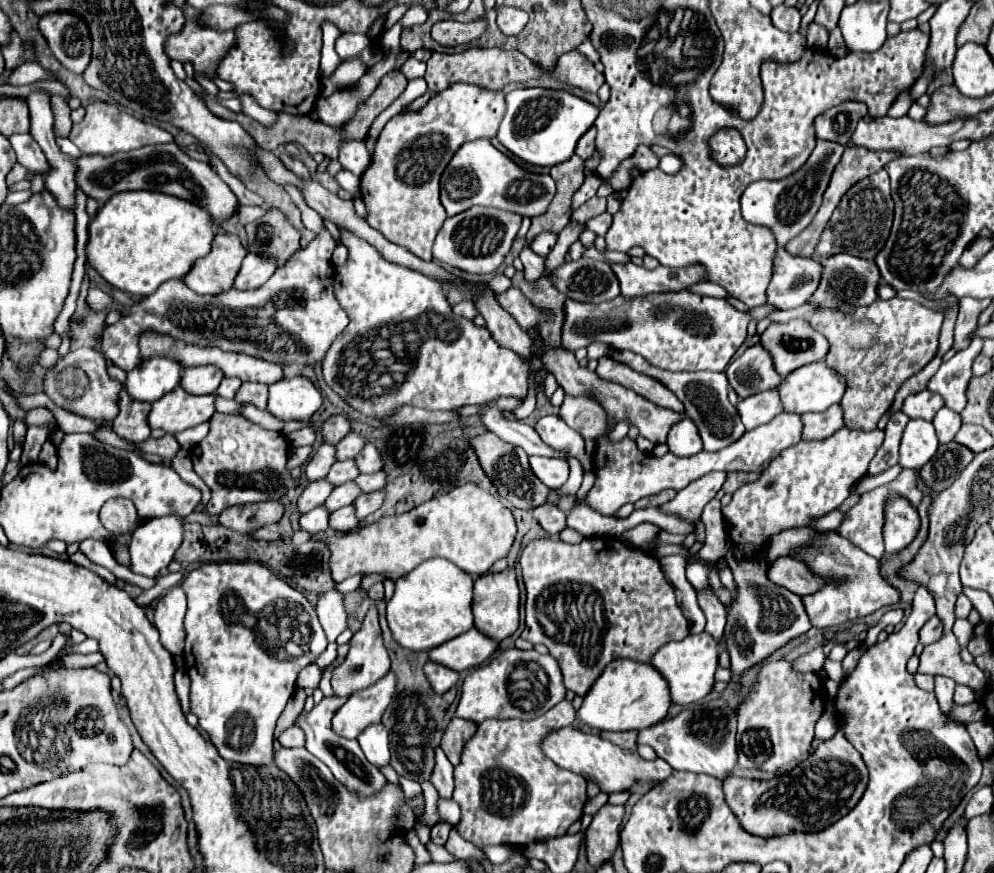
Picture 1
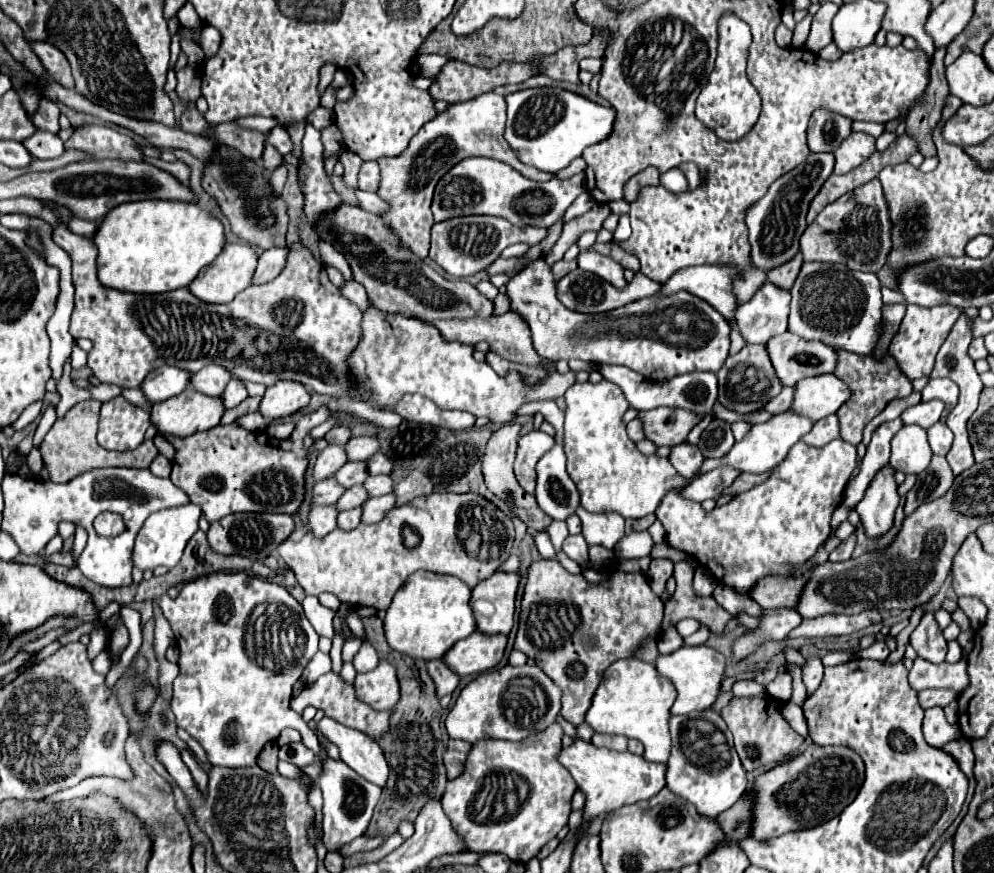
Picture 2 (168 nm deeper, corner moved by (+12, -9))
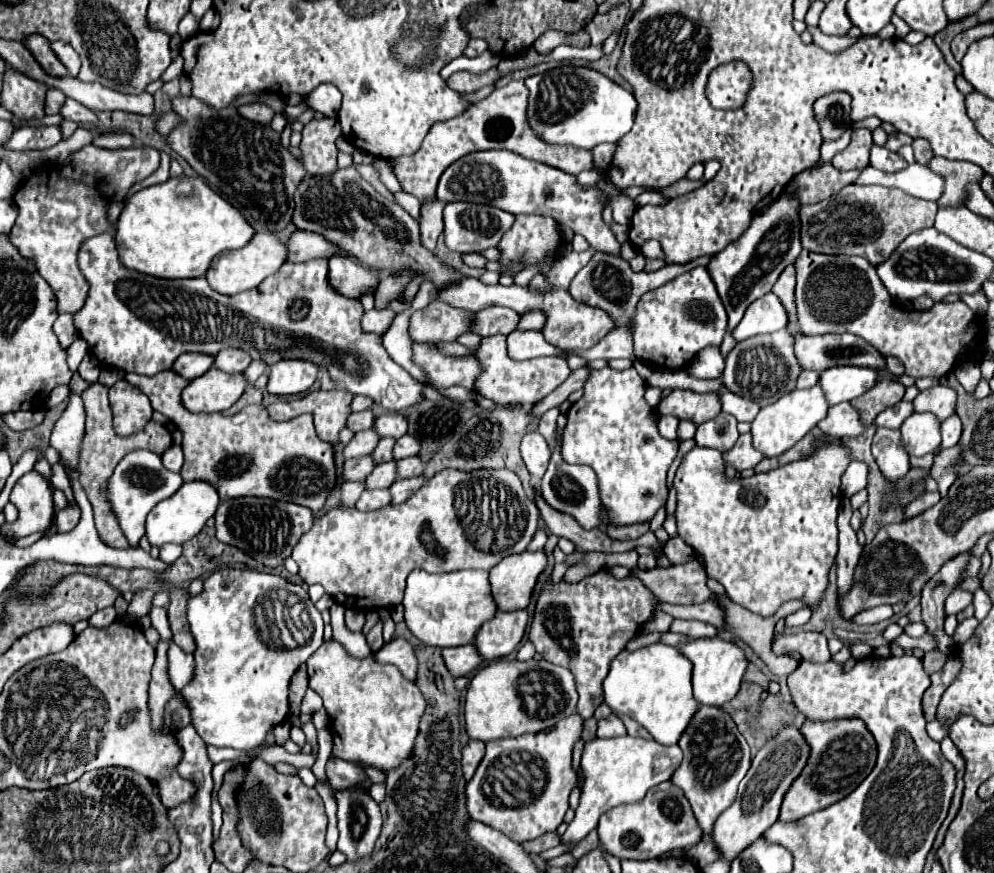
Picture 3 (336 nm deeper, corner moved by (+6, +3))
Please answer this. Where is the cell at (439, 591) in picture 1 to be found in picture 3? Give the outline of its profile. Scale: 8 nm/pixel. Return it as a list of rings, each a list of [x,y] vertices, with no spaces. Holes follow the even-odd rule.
[[[413,570],[407,578],[405,598],[405,624],[423,644],[429,646],[463,646],[473,642],[477,628],[491,620],[495,614],[495,602],[491,598],[489,574],[483,570],[461,570],[447,574],[429,574],[425,570]]]

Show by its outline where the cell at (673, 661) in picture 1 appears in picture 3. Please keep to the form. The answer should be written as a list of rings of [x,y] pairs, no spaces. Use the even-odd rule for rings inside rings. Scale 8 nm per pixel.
[[[715,636],[715,638],[691,640],[683,644],[679,650],[693,664],[693,696],[699,704],[723,706],[739,692],[739,684],[747,668],[747,658],[737,644]]]

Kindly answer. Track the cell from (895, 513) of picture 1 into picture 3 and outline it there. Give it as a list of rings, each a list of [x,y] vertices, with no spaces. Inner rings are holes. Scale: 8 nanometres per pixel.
[[[877,428],[873,438],[873,458],[881,470],[883,480],[899,480],[909,472],[909,456],[903,450],[899,430]]]

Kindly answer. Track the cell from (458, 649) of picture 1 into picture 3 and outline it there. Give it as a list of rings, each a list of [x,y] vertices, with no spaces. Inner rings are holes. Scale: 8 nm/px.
[[[527,610],[497,612],[475,634],[475,648],[483,660],[495,660],[511,654],[523,638],[527,626]]]

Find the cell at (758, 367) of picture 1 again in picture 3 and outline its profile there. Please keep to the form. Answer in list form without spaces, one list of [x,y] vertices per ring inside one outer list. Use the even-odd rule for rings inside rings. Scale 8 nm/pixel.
[[[779,330],[765,336],[753,336],[743,342],[737,342],[737,346],[727,354],[725,372],[721,380],[731,392],[747,396],[751,400],[763,398],[763,406],[767,406],[789,392],[789,364],[791,364],[791,390],[793,390],[795,378],[799,376],[801,368],[795,362],[791,334],[787,330]]]

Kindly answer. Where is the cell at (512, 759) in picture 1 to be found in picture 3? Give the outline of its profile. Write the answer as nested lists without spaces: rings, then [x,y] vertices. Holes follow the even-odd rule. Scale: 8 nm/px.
[[[571,714],[547,732],[523,734],[519,738],[499,738],[499,740],[487,742],[485,756],[475,776],[465,784],[465,808],[469,816],[495,830],[501,830],[513,842],[527,842],[527,840],[539,838],[545,832],[555,832],[569,808],[569,792],[577,780],[575,770],[571,766],[571,752],[573,752],[573,744],[581,738],[581,724],[583,720],[579,718],[579,714]],[[515,752],[529,752],[533,760],[541,760],[543,770],[547,774],[547,784],[541,794],[531,788],[525,788],[525,784],[521,784],[521,780],[525,782],[525,778],[521,776],[517,778],[515,760],[511,760]],[[499,758],[507,768],[505,770],[507,780],[503,780],[507,784],[503,784],[491,770]]]

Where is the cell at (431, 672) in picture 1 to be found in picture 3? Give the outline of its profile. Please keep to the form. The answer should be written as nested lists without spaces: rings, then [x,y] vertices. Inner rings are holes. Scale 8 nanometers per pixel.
[[[473,644],[465,646],[455,646],[455,648],[443,648],[443,660],[447,670],[459,678],[459,676],[469,676],[475,672],[475,668],[481,666],[483,658],[477,654]]]

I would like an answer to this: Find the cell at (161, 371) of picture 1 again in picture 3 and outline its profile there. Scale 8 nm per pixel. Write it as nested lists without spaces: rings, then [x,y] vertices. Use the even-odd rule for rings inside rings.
[[[181,354],[175,364],[171,366],[171,370],[175,374],[179,374],[181,378],[193,380],[199,378],[201,374],[205,374],[211,368],[213,358],[207,358],[205,354]]]

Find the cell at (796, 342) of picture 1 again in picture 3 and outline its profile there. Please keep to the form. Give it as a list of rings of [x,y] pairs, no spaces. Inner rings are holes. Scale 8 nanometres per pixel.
[[[793,334],[795,338],[795,356],[803,370],[823,372],[833,366],[869,366],[869,368],[885,368],[885,358],[863,338],[853,334],[823,334],[823,336],[809,336],[809,334]]]

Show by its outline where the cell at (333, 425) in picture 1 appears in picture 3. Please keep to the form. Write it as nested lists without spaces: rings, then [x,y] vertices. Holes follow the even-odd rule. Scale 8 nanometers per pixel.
[[[363,410],[363,412],[353,412],[349,418],[347,418],[347,428],[353,430],[353,432],[359,432],[359,430],[369,430],[373,428],[373,414],[371,410]]]

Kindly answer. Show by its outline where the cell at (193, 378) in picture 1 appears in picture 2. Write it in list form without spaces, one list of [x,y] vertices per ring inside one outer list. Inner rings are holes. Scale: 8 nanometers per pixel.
[[[205,366],[205,370],[199,370],[191,376],[193,388],[207,396],[221,396],[229,380],[231,374],[223,366]]]

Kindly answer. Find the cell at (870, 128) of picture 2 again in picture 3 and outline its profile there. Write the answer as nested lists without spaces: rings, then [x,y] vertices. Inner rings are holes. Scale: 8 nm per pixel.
[[[849,126],[847,130],[834,141],[824,141],[820,148],[820,158],[824,163],[831,162],[832,158],[844,148],[846,148],[850,142],[853,129]]]

